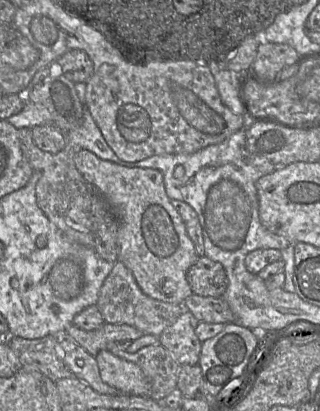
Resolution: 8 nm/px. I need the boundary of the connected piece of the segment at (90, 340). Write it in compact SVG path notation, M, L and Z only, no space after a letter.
M73 323L65 330L62 336L66 336L73 341L75 341L78 345L84 348L88 353L93 355L94 357L97 355L98 352L101 350L107 349L113 344L116 344L118 341L121 340L131 340L134 341L139 338L141 335L148 335L142 334L133 326L127 324L109 324L104 323L101 327L87 331L76 327Z

